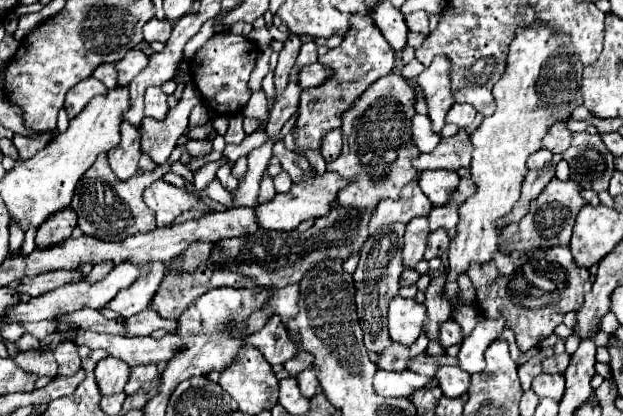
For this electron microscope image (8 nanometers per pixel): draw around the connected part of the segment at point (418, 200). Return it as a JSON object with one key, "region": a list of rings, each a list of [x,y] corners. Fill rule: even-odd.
{"region":[[[413,180],[411,184],[407,184],[401,190],[401,198],[397,198],[397,200],[385,198],[377,206],[377,210],[373,212],[371,224],[369,224],[369,234],[373,230],[381,230],[381,226],[385,226],[385,222],[405,222],[407,224],[415,216],[429,214],[429,208],[431,208],[429,198],[421,192],[417,180]]]}

